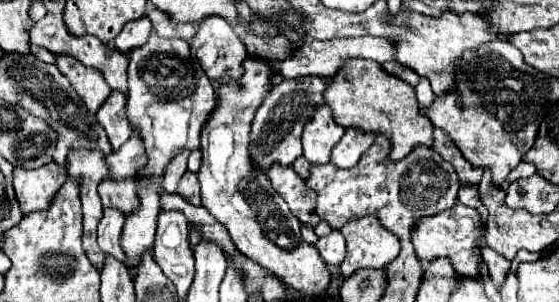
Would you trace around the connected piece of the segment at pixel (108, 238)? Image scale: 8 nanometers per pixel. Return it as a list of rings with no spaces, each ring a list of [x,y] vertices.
[[[104,208],[104,216],[98,224],[98,244],[104,254],[112,254],[118,260],[124,260],[124,252],[120,248],[122,226],[124,226],[124,214],[114,208]]]

